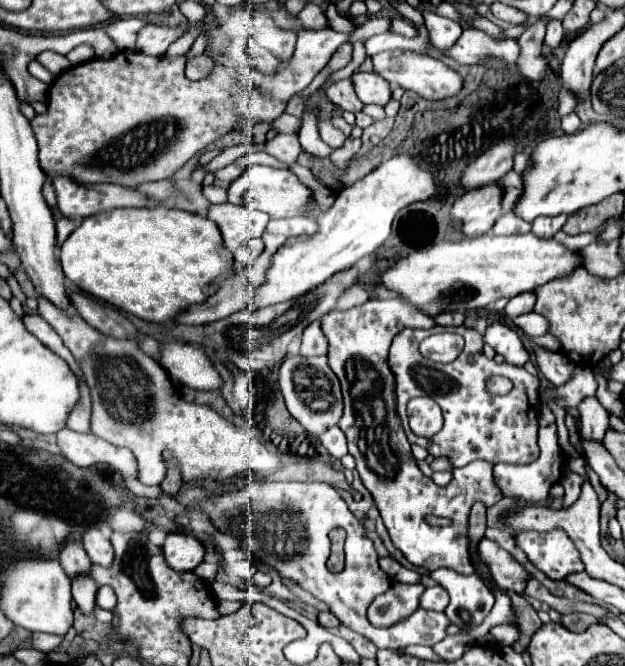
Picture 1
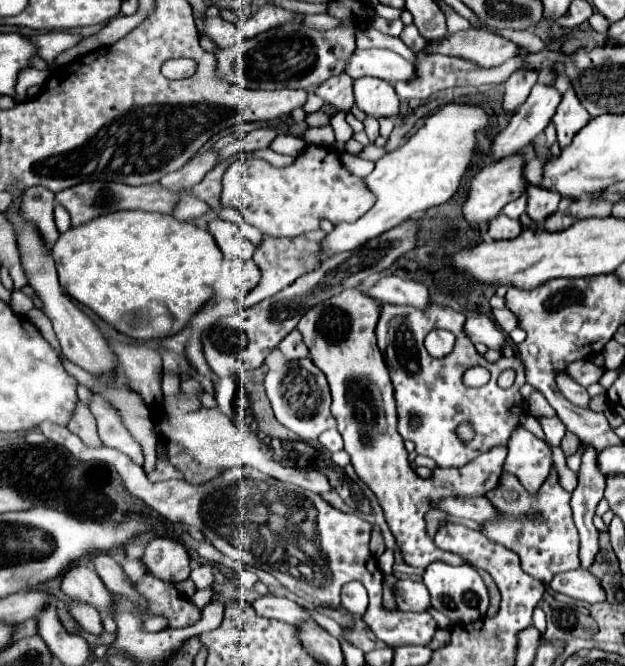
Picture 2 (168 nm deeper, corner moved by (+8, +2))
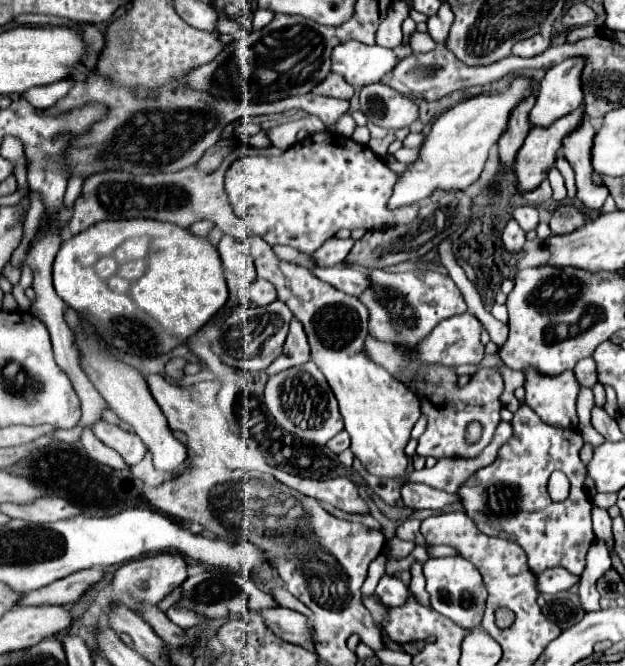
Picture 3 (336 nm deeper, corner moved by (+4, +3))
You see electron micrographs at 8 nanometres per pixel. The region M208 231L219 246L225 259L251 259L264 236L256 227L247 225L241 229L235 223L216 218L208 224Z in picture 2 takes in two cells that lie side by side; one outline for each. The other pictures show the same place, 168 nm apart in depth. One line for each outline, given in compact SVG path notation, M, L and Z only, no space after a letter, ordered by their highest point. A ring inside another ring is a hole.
M217 217L208 225L208 231L215 239L225 259L231 261L231 259L251 259L253 257L255 246L245 239L235 223Z
M245 223L245 227L243 227L243 229L239 227L239 229L244 235L245 239L248 239L248 241L250 241L255 246L255 248L261 244L263 240L262 237L264 235L256 227L247 225L247 223Z

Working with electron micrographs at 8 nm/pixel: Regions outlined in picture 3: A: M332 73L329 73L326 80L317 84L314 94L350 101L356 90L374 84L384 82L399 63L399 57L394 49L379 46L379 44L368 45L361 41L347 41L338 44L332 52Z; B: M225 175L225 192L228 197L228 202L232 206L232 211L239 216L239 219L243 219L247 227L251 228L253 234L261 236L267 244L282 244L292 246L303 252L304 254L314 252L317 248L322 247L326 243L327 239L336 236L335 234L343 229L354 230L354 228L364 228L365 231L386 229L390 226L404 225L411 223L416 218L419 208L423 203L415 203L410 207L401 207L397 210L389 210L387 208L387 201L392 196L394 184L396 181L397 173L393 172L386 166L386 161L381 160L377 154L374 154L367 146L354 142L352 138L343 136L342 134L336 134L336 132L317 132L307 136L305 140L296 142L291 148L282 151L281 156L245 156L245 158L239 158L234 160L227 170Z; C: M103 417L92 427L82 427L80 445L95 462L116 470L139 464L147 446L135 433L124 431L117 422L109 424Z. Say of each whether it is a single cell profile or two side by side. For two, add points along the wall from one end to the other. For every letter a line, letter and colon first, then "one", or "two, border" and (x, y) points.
A: two, border (332, 73), (339, 73), (356, 89)
B: one
C: two, border (92, 427), (92, 431), (113, 449), (127, 466)

